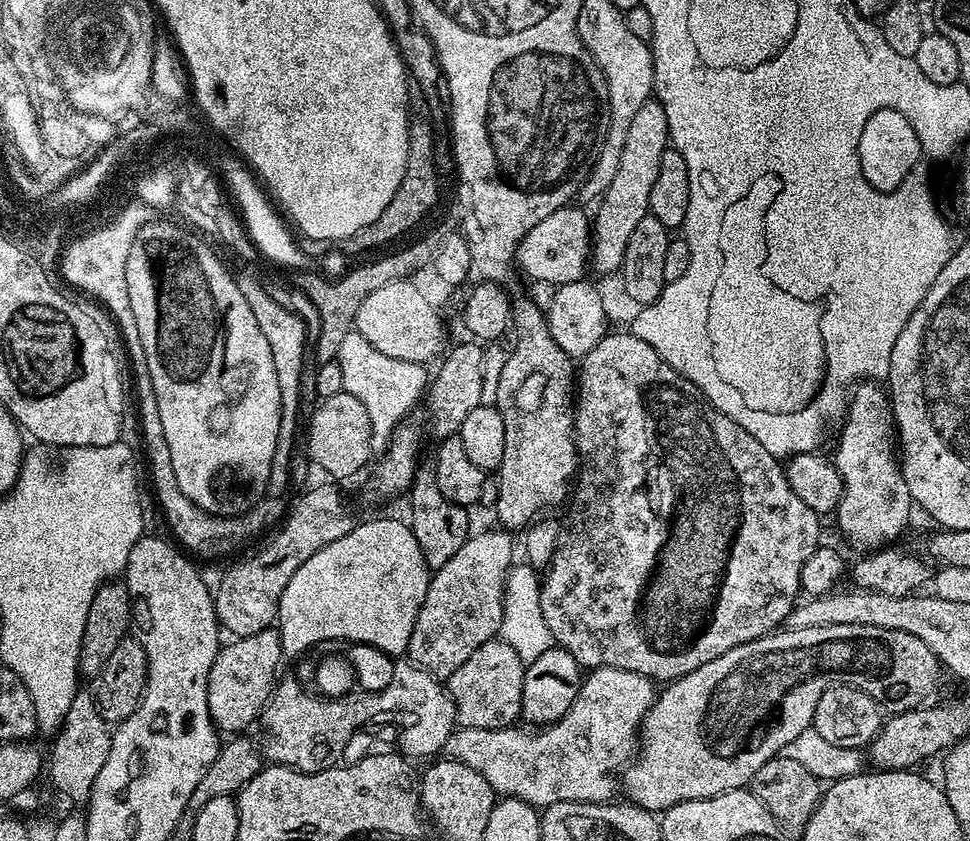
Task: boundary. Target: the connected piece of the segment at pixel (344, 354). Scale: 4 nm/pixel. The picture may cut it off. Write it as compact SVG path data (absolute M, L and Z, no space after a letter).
M355 330L346 334L336 359L342 366L344 391L354 394L370 417L370 446L373 453L380 454L387 449L396 429L405 423L412 407L421 403L430 383L430 372L423 364L402 362L402 358L389 358L382 350L374 350L362 334Z

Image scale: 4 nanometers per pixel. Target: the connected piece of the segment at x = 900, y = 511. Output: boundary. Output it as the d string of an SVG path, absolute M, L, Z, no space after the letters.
M876 382L857 383L839 428L834 463L844 483L844 493L836 506L834 519L850 543L864 548L860 550L879 550L903 534L914 509L898 459L898 433L887 391Z

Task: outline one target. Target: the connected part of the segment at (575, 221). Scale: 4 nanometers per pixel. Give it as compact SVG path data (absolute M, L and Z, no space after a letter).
M565 206L554 210L522 238L516 251L516 267L532 280L559 286L585 279L590 268L594 228L590 216L577 206Z

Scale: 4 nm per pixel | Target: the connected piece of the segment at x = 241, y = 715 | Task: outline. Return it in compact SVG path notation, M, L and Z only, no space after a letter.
M275 627L262 630L253 636L242 636L225 643L220 653L214 658L214 666L210 666L208 679L208 705L210 718L216 723L221 733L240 734L251 724L259 721L261 712L272 696L272 690L278 683L276 671L280 668L280 660L285 659L280 641L280 633Z

